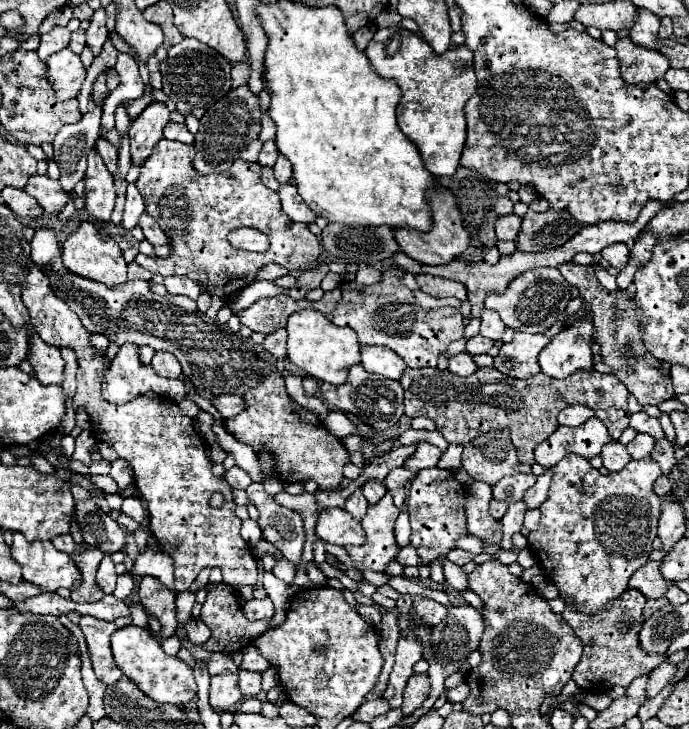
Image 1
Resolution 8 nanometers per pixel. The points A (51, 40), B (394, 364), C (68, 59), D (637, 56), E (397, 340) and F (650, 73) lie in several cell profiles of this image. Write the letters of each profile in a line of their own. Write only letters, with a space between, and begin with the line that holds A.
A
B
C
D F
E

